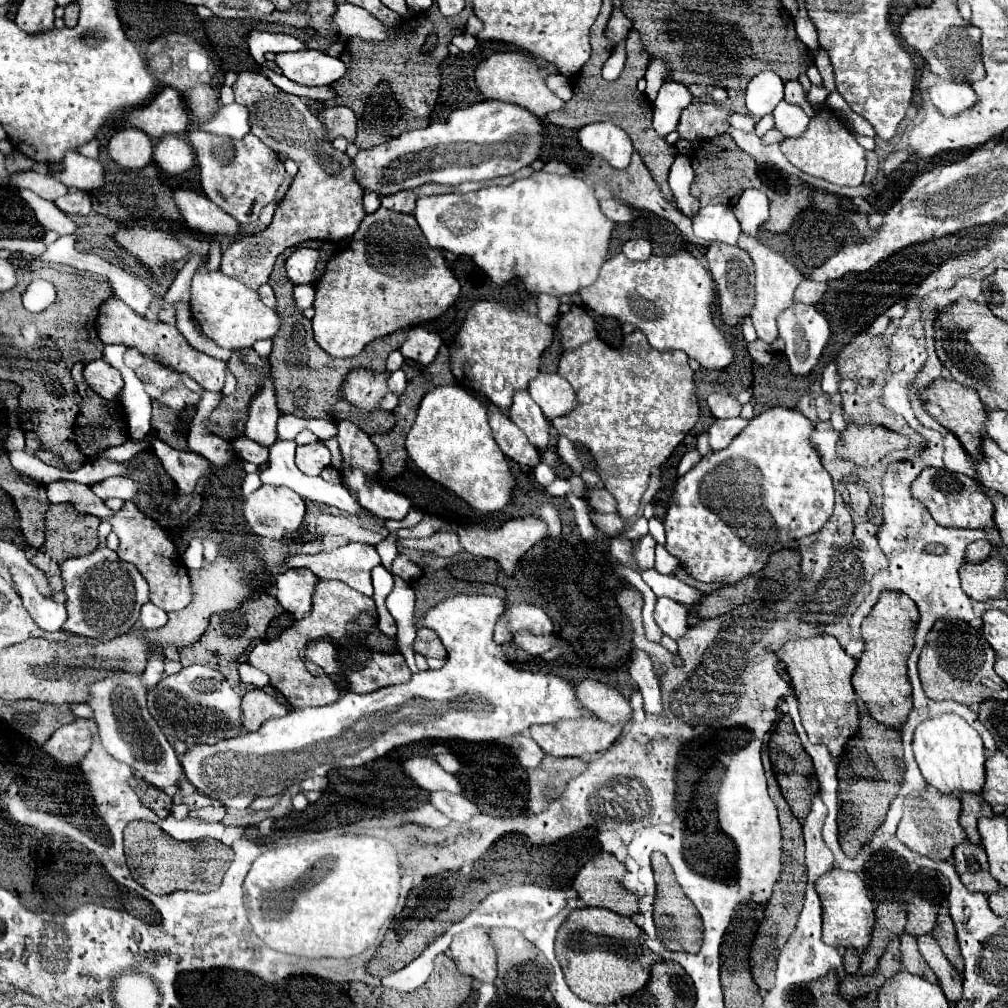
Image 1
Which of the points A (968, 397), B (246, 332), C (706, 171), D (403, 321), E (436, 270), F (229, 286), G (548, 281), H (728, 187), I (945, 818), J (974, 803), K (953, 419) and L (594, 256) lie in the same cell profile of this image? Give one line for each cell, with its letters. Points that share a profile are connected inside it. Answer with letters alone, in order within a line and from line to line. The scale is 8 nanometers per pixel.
A K
B F
C H
D E
G L
I
J

